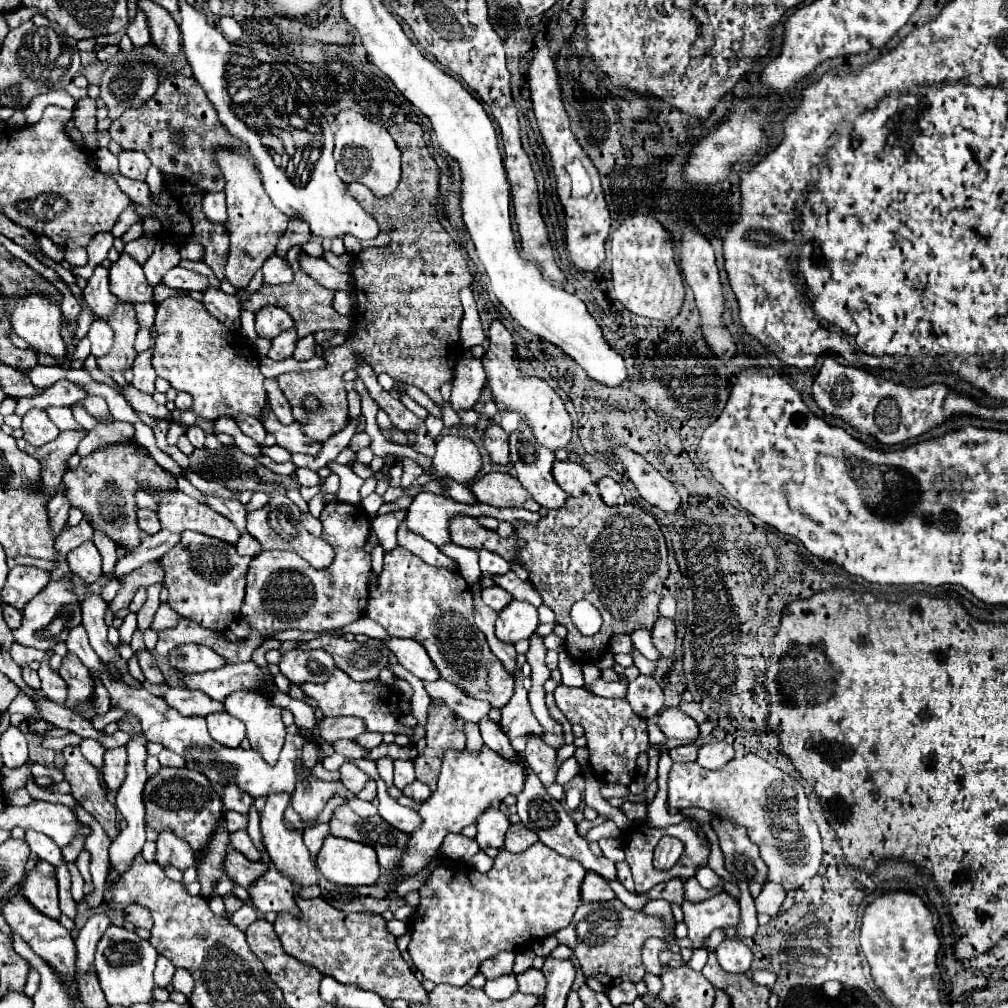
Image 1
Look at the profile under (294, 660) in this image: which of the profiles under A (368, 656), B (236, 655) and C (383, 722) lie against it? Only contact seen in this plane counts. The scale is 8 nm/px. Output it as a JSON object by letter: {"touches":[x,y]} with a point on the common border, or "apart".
{"A":{"touches":[323,649]},"B":"apart","C":{"touches":[317,682]}}

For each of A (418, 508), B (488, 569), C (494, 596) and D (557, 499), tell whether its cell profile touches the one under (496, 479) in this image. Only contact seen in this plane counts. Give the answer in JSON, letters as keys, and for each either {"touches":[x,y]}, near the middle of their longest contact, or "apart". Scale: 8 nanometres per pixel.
{"A":{"touches":[505,507]},"B":"apart","C":"apart","D":{"touches":[528,492]}}

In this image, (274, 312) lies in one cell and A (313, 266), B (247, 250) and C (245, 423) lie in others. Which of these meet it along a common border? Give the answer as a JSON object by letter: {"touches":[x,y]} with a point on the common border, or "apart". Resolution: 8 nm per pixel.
{"A":"apart","B":"apart","C":"apart"}

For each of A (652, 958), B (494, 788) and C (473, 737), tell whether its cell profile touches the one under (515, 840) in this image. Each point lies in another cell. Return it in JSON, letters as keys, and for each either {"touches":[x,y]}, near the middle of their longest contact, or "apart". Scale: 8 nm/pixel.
{"A":"apart","B":"apart","C":"apart"}

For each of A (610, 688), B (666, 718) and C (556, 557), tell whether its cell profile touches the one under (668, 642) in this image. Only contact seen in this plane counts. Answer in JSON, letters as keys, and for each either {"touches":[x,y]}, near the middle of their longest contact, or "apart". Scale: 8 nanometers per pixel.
{"A":"apart","B":"apart","C":{"touches":[654,623]}}

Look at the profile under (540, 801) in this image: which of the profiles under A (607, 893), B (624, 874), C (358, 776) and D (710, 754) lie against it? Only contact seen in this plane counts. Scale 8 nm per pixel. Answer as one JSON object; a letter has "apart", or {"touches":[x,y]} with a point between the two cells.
{"A":{"touches":[599,874]},"B":{"touches":[615,870]},"C":"apart","D":"apart"}

